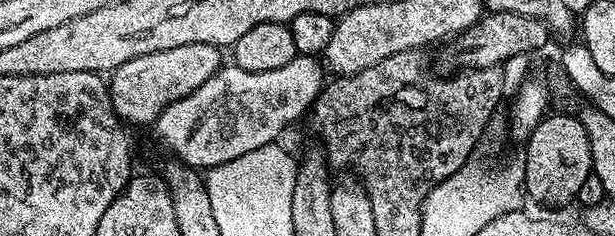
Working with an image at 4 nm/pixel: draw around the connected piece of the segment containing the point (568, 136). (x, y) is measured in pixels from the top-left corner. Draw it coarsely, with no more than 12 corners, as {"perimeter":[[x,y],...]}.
{"perimeter":[[547,114],[527,136],[524,190],[546,207],[593,172],[577,116]]}

